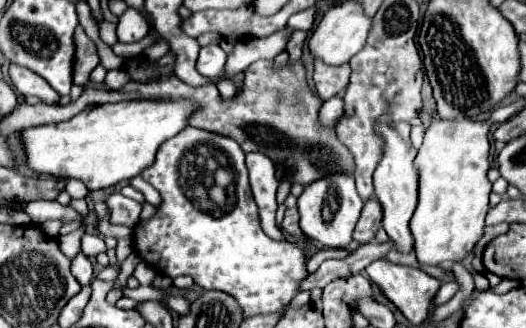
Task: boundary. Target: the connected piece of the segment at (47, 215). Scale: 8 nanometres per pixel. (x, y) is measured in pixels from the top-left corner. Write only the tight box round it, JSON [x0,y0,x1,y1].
[26,201,82,225]

